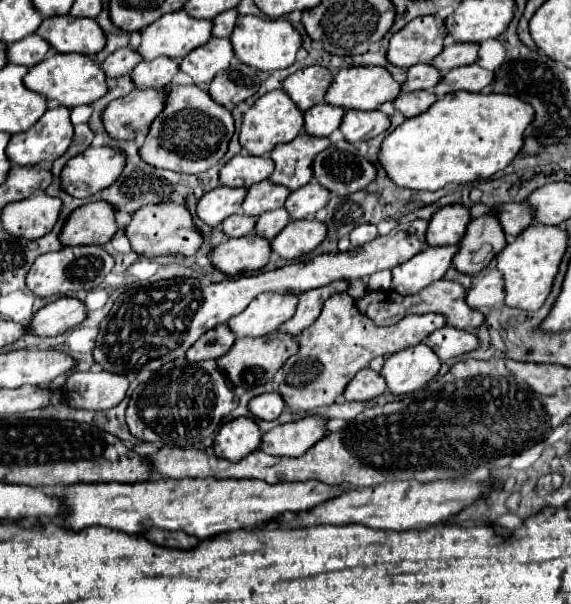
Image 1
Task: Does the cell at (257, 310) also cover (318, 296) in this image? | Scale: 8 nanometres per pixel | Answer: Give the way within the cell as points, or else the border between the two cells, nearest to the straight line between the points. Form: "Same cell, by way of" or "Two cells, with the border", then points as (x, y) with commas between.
Two cells, with the border (279, 330), (280, 325), (282, 325), (284, 321), (288, 321), (288, 319), (291, 319), (294, 316), (298, 304), (299, 295)

